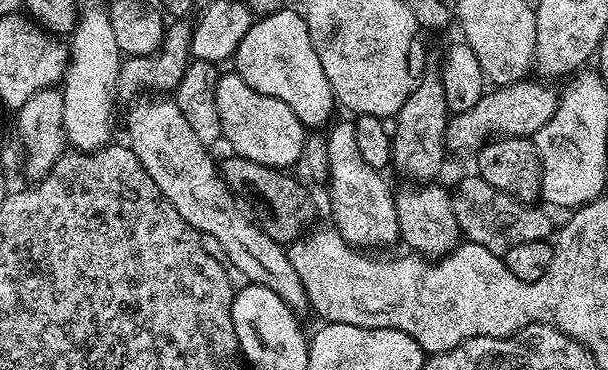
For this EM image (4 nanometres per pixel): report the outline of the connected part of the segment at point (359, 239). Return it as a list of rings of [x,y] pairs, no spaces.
[[[335,120],[329,126],[330,133],[325,134],[326,146],[328,147],[328,171],[330,180],[330,213],[334,216],[333,228],[346,240],[346,244],[355,246],[363,251],[382,251],[385,245],[398,245],[398,216],[396,215],[395,190],[390,190],[388,182],[382,178],[383,174],[379,170],[368,167],[364,155],[360,155],[360,147],[356,147],[356,131],[354,121]]]

